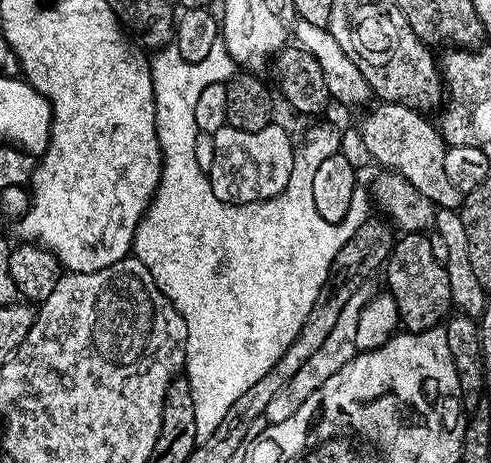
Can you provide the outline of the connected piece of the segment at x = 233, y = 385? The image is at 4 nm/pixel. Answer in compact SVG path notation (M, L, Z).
M222 41L216 42L209 50L208 57L199 63L184 61L174 45L166 45L155 50L150 59L150 76L152 77L154 104L156 105L156 137L160 141L160 149L162 150L162 176L158 182L154 198L150 200L150 207L142 216L141 221L138 222L138 228L134 234L132 255L133 258L139 259L145 265L148 273L152 273L152 281L156 281L156 285L164 293L164 297L168 297L168 301L172 301L172 305L180 313L180 317L184 317L187 326L184 375L192 385L192 405L196 405L196 441L198 444L208 441L208 437L212 437L212 433L216 433L220 421L224 421L224 413L228 413L228 409L232 409L236 397L248 393L248 389L252 389L255 379L260 378L264 371L272 369L272 365L276 365L276 361L280 361L280 357L288 349L288 345L292 345L292 341L296 341L304 321L308 321L308 313L312 313L312 305L316 305L316 297L320 297L320 289L326 284L326 278L332 269L332 261L336 261L336 253L340 253L340 249L344 249L344 245L348 245L348 237L352 237L352 233L356 233L356 229L360 229L360 225L364 225L364 221L371 218L372 215L372 195L367 188L365 191L365 186L362 185L359 185L352 193L352 205L348 209L348 213L344 213L344 217L339 223L324 221L324 217L320 217L320 213L316 213L316 201L312 201L312 181L316 178L320 164L327 157L339 154L341 145L342 132L330 123L318 123L315 127L307 129L307 143L303 147L299 146L294 153L291 180L278 196L254 204L228 204L227 201L220 201L215 196L209 174L204 169L200 169L200 165L196 161L196 137L200 133L196 125L196 101L199 100L200 93L204 93L204 89L208 89L208 85L225 83L234 74L236 74L236 64L229 52L226 51L226 46Z

